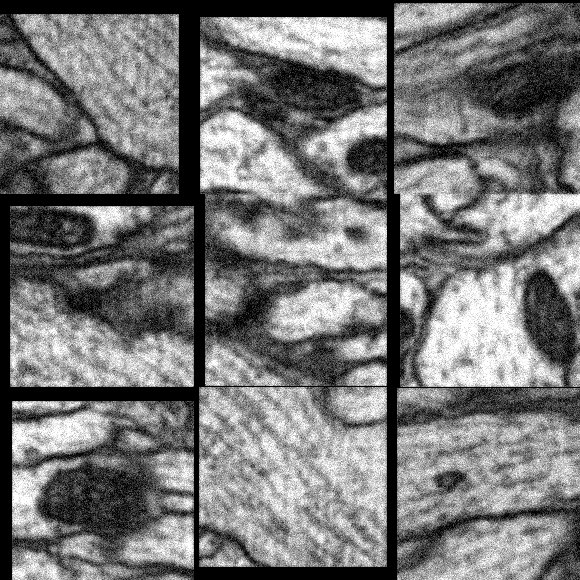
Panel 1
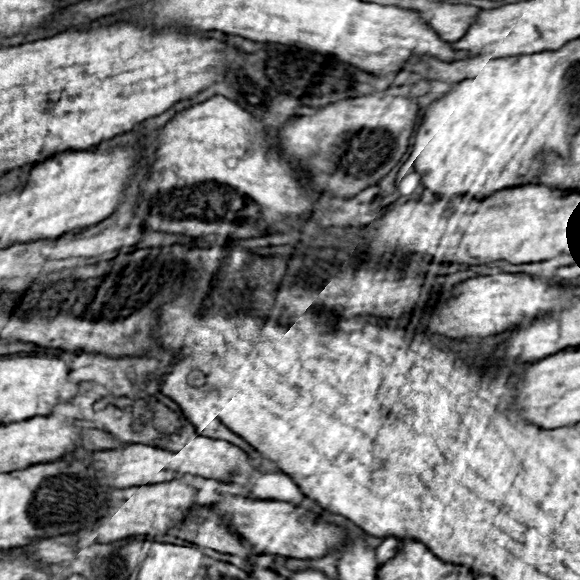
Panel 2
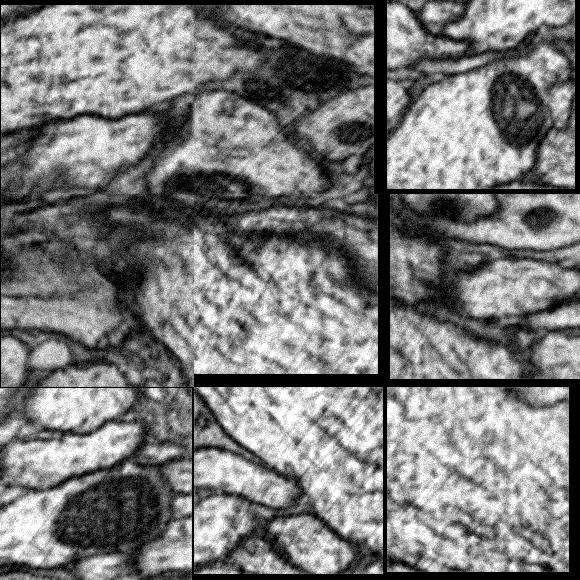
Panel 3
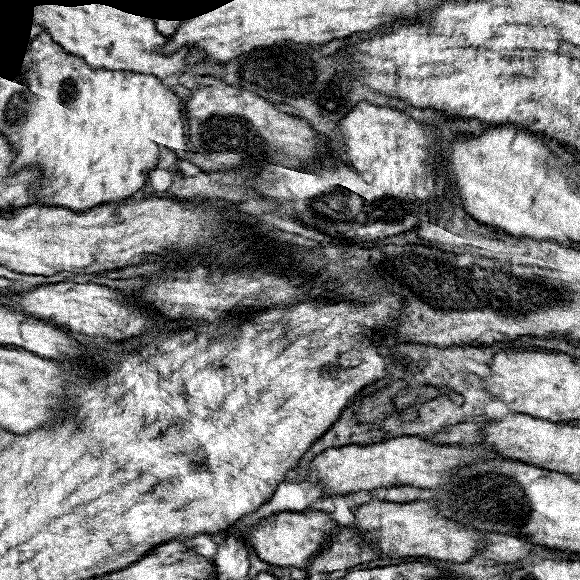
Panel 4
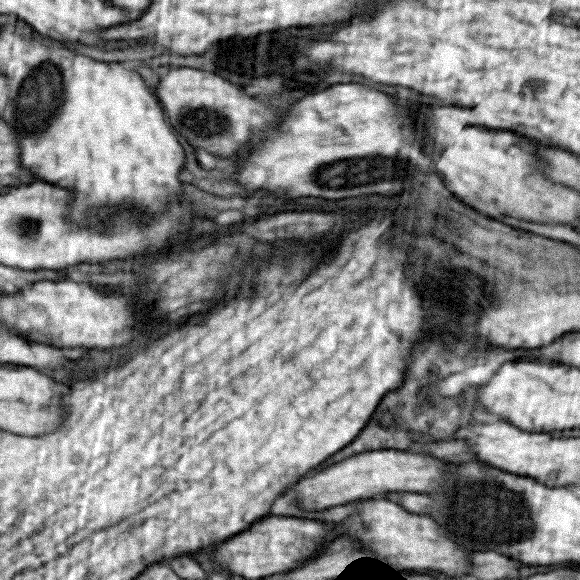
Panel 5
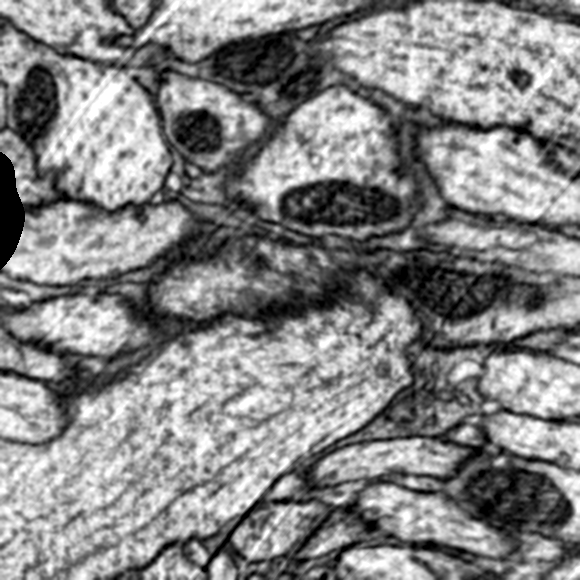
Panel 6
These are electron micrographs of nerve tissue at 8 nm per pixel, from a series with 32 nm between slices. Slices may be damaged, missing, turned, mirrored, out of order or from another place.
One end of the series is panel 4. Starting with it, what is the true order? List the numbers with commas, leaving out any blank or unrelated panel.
4, 2, 6, 1, 5, 3

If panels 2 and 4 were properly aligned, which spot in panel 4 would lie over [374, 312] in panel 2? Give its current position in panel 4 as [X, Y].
[185, 314]

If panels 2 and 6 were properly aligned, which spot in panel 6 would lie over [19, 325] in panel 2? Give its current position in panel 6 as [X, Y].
[532, 319]

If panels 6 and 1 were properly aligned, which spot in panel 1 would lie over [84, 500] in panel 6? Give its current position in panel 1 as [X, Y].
[302, 493]

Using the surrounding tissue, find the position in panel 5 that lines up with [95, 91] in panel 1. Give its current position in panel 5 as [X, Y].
[280, 470]

